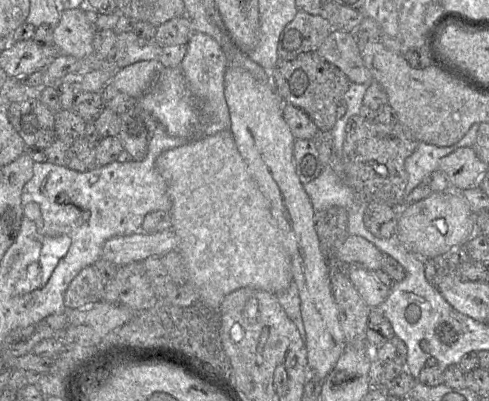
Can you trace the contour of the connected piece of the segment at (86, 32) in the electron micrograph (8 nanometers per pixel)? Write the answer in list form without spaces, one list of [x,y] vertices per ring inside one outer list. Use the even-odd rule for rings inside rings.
[[[83,7],[64,9],[54,28],[54,45],[58,54],[85,58],[94,53],[95,24],[87,19]]]

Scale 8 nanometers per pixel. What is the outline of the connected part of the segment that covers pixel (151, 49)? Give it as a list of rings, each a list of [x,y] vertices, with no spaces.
[[[134,32],[117,34],[115,64],[122,69],[139,61],[159,60],[162,46],[156,40],[139,37]]]

